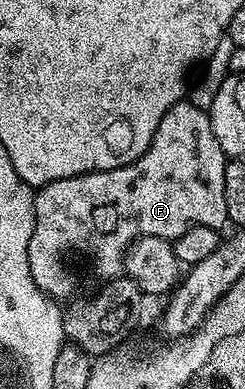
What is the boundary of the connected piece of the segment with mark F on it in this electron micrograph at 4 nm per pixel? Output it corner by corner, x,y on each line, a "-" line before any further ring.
187,103
174,104
168,110
165,118
161,118
161,126
157,126
157,134
153,138
153,142
147,147
145,154
141,154
141,158
137,158
133,163
104,172
86,172
80,176
61,178
57,182
49,182
35,192
35,225
33,226
35,240
29,238
29,254
27,257
29,258
29,270
35,268
35,272
31,276
39,276
39,280
36,282
38,287
43,284
40,290
44,292
46,288
51,288
51,291
47,294
49,297
55,292
67,293
67,284
71,284
71,280
82,281
86,276
118,277
124,271
123,258
127,255
127,247
133,243
137,236
156,236
173,242
193,226
209,226
219,230
222,229
222,224
226,225
228,223
227,211
225,210
225,166
228,157
223,155
221,146
213,134
210,115
204,109
202,112
197,105

